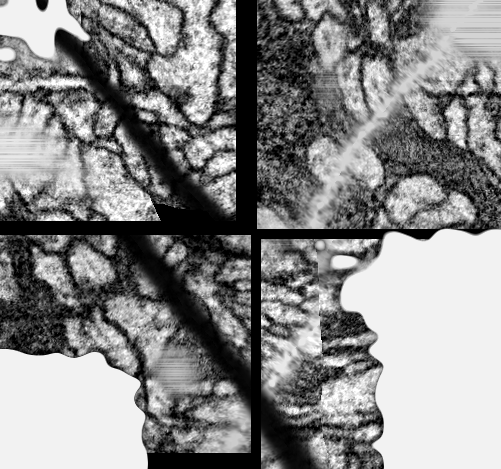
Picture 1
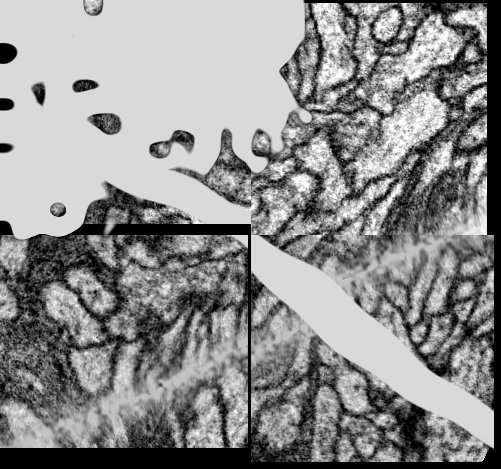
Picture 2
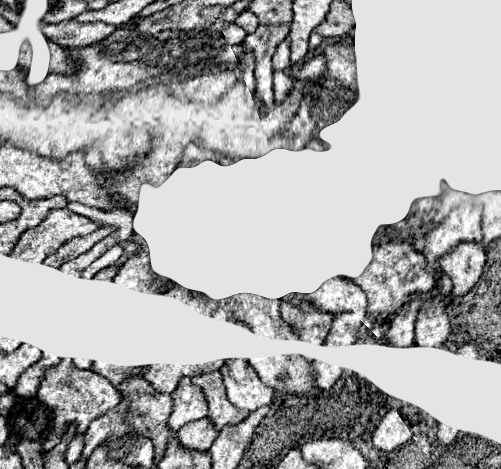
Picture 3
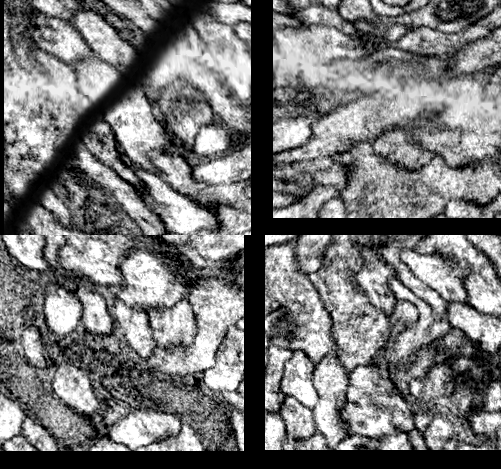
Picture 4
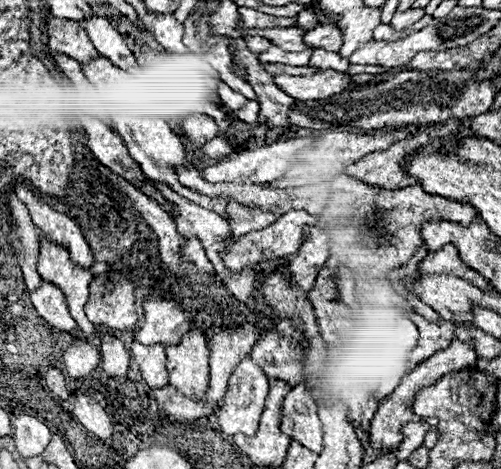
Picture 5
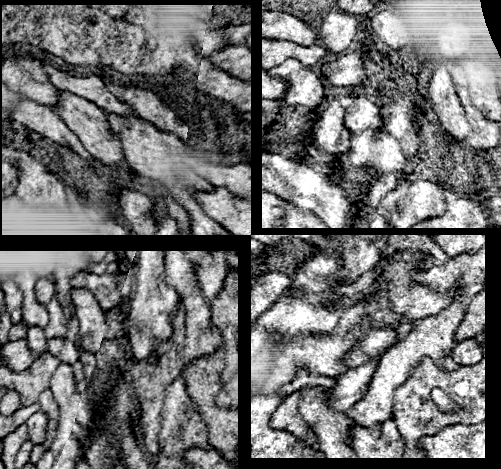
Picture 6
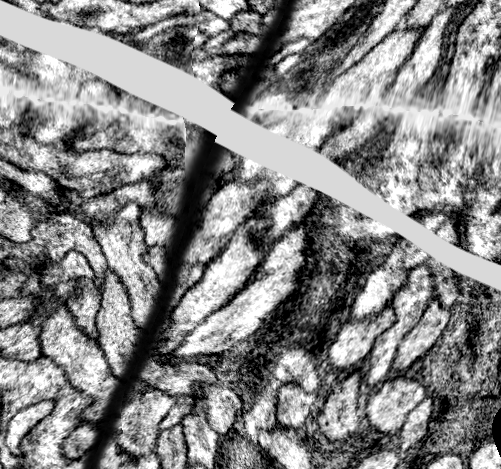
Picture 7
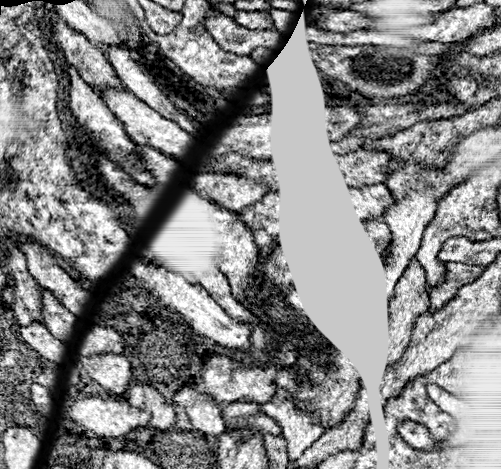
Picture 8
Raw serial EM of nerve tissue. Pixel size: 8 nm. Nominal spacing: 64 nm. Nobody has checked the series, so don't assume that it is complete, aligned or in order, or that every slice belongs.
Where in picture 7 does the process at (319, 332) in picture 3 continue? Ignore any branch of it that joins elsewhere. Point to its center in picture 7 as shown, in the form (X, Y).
(263, 415)

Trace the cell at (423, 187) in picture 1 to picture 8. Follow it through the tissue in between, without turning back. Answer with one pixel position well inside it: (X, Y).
(130, 467)

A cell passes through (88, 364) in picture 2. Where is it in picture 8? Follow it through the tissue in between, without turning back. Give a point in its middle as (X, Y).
(52, 348)

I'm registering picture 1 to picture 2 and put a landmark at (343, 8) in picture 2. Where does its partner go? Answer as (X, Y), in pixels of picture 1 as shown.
(184, 28)

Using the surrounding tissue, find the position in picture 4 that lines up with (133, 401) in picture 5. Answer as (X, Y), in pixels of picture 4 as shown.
(120, 370)

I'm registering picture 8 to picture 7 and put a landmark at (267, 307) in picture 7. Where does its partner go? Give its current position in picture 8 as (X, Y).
(133, 282)

